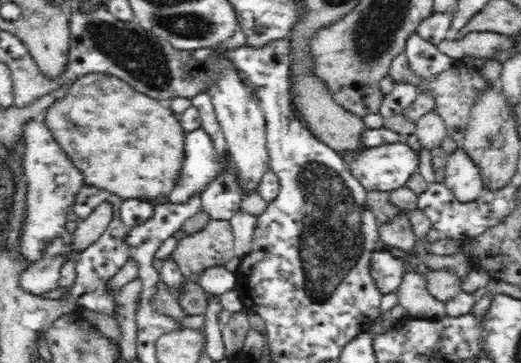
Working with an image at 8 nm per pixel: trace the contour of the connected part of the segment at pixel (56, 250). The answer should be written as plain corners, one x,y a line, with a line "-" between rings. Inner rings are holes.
32,119
24,122
23,136
26,153
23,159
24,176
28,182
23,226
20,230
18,251
28,262
52,258
72,250
71,234
66,230
66,214
74,206
74,198
86,181
79,169
74,168
66,152
54,140
44,121

